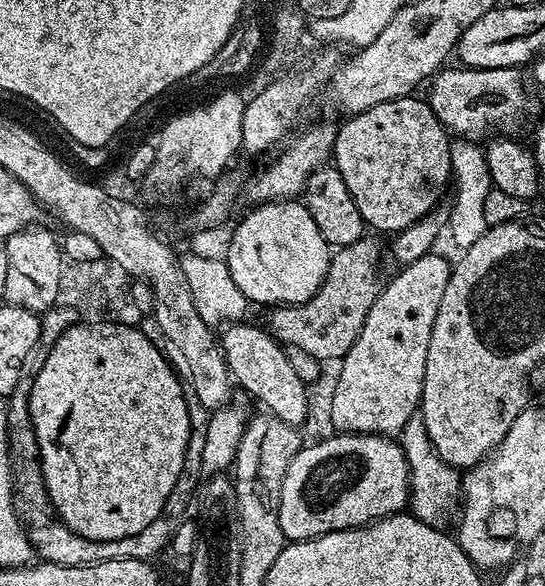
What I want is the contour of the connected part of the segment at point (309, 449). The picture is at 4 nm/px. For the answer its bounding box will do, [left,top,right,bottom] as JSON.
[279,432,411,543]

